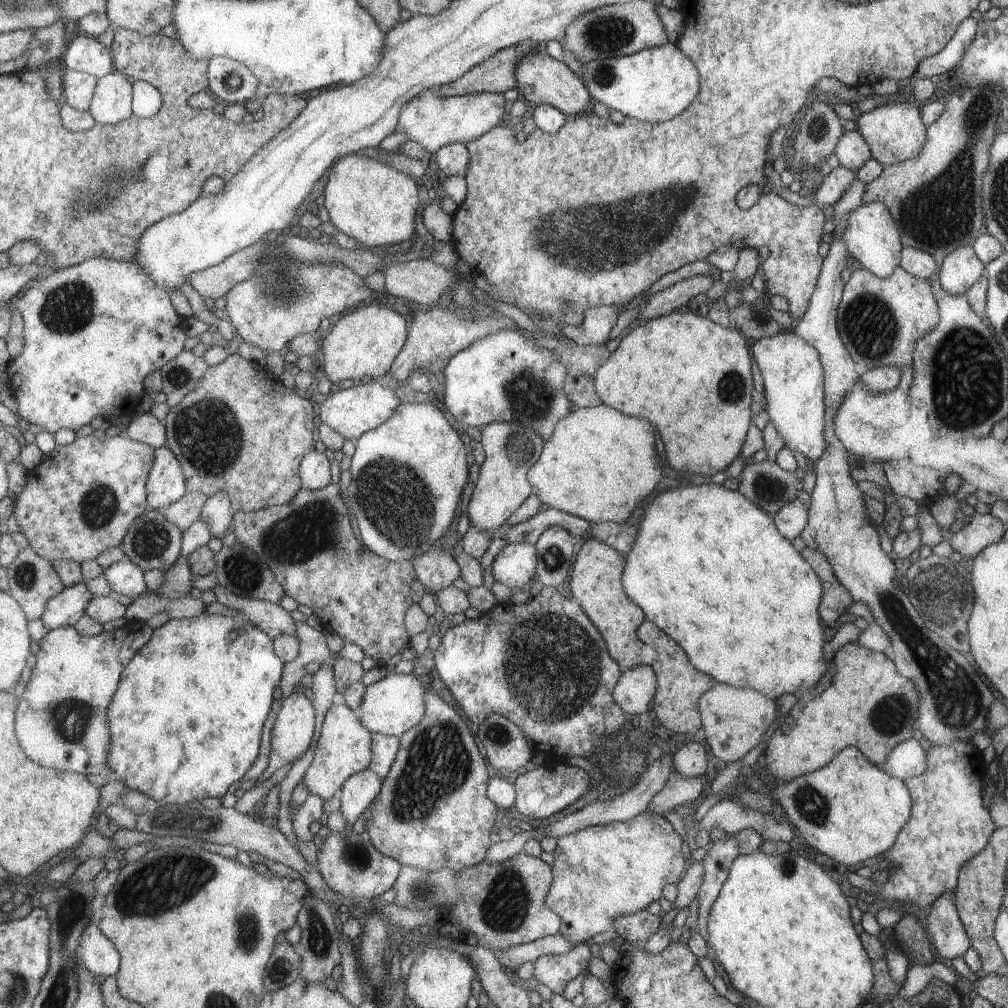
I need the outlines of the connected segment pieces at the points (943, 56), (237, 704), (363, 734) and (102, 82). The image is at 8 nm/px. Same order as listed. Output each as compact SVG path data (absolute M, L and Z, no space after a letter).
M970 17L962 20L949 42L937 54L923 58L917 64L917 70L911 74L911 78L931 78L931 76L937 76L943 72L950 72L969 48L969 44L975 36L978 21Z
M201 613L186 619L170 619L163 625L152 630L152 638L125 667L121 676L121 684L116 695L113 696L113 704L109 706L109 728L112 729L113 746L109 752L109 766L111 774L125 782L130 790L137 790L159 805L185 805L191 800L204 799L205 797L220 799L227 793L229 784L240 780L241 776L251 768L259 752L259 738L261 738L262 726L267 718L269 706L272 705L273 690L281 676L281 659L275 653L272 646L272 638L262 629L257 628L243 616L210 615Z
M331 704L322 720L314 757L300 780L308 789L308 794L315 794L323 801L336 795L349 776L368 768L371 742L371 733L361 724L356 710L345 704Z
M117 70L100 77L90 113L98 123L113 125L123 122L132 114L132 83Z

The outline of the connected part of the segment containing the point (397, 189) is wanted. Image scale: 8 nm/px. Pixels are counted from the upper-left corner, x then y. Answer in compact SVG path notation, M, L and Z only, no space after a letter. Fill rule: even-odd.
M355 153L341 157L341 160L332 164L328 173L327 182L325 182L323 189L324 207L335 230L350 236L362 248L372 251L381 251L384 246L400 244L411 239L415 208L417 208L419 200L417 200L415 184L411 182L409 175L387 166L381 160Z

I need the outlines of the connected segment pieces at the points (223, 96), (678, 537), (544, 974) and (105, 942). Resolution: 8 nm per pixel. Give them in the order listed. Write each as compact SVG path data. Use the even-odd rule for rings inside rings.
M213 56L206 68L209 91L216 101L228 105L255 97L259 81L240 61L226 56Z
M691 484L689 486L679 486L671 490L659 490L643 506L645 513L640 521L637 536L633 541L631 550L625 555L621 580L623 581L624 592L632 598L635 604L644 609L647 620L657 624L663 632L669 632L677 644L688 655L692 661L693 668L699 672L711 676L715 682L722 682L735 688L748 688L763 694L765 698L776 701L779 694L783 692L795 692L801 684L803 688L815 684L821 674L825 674L825 664L821 662L821 646L823 646L823 630L819 624L817 608L820 608L820 599L823 594L823 586L816 571L808 564L799 552L797 552L791 542L780 531L775 528L775 521L763 512L757 505L744 497L740 492L730 491L722 485L710 484Z
M582 942L565 954L539 956L533 962L533 985L543 985L552 994L561 995L563 988L581 969L587 968L591 958L589 944Z
M92 923L81 936L78 958L95 976L116 976L122 965L122 956L115 943L101 930L99 924Z

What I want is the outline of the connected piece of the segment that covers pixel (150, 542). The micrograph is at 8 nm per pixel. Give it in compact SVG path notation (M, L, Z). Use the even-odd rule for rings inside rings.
M155 509L146 510L139 519L133 520L121 545L125 551L125 558L143 571L157 570L163 573L171 566L176 566L176 561L180 558L182 539L181 529L165 520L162 511Z

